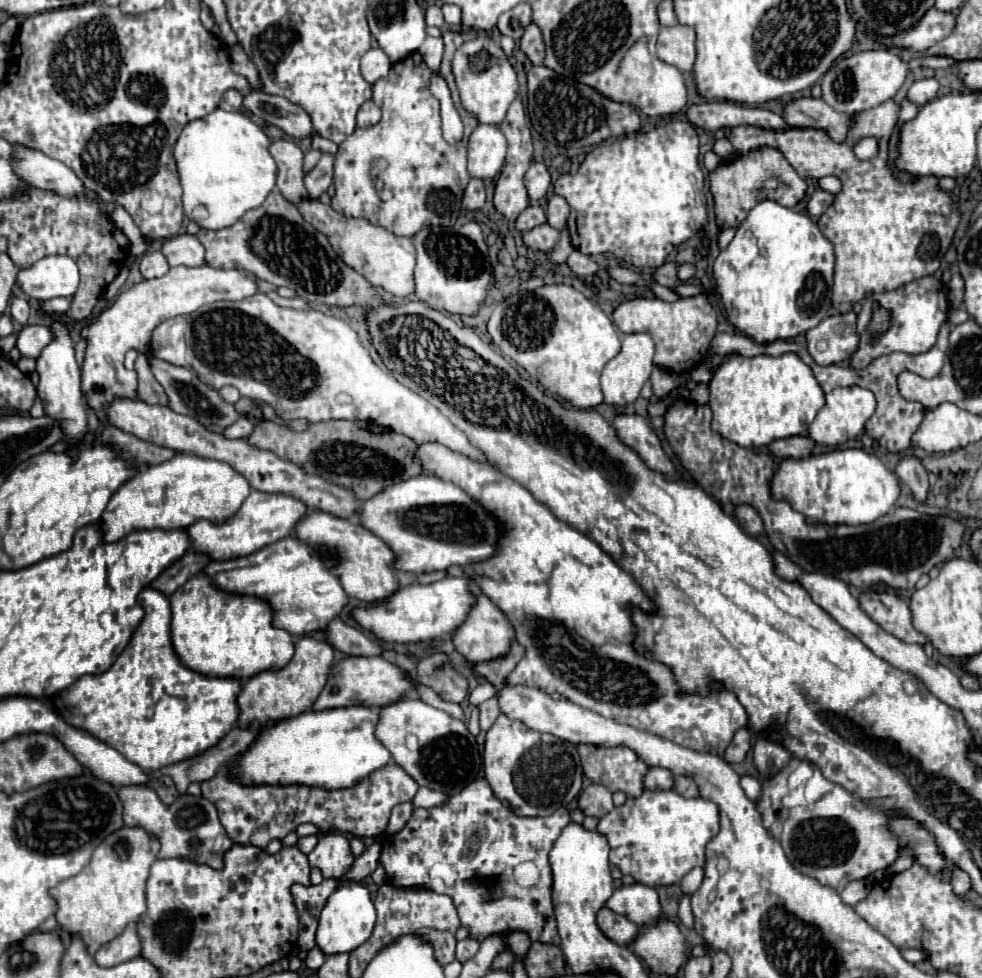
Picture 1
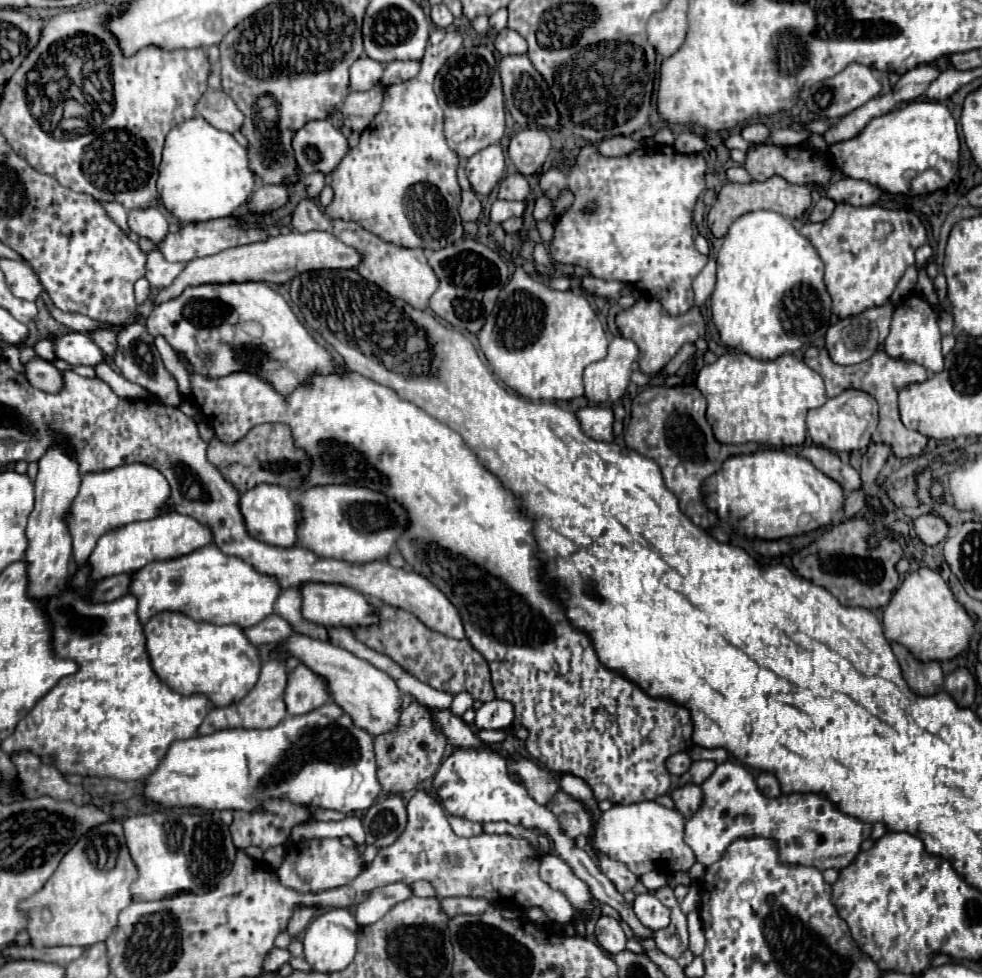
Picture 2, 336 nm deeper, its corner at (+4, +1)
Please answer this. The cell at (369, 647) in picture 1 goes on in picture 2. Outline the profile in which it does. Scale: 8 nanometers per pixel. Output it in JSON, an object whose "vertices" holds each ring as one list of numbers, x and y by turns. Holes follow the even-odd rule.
{"vertices":[[279,615,267,617,267,621,261,621,259,625,247,629,247,637,251,637,251,641,255,641,255,645,267,645,267,643,275,645,275,643,289,639,291,635,293,635,293,629,291,629,289,621,285,621]]}

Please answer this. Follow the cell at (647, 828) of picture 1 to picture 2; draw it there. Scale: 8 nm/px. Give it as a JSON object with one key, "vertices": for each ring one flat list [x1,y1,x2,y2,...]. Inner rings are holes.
{"vertices":[[657,801,613,805,597,819,595,831,589,841,599,855,607,855,609,859,625,863,637,877,649,871,673,875,679,871,689,871,695,863,691,847,683,841,683,827,685,817,677,809,667,809]]}

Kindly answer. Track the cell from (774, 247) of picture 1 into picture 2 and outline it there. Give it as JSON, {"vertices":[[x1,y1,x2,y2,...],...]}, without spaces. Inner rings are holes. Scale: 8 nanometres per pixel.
{"vertices":[[751,211,751,213,745,213,741,215,727,231,727,235,723,237,723,245,719,249,719,255,717,255,717,285,715,285,715,291,711,295,711,311,713,311,713,323,715,327,719,329,719,335,721,335,721,341,727,345,727,347,735,347,735,349,741,349,745,351,747,355,755,357,755,359,775,359,783,353,793,353,805,345,809,345,815,337,823,337,825,331,827,331,827,323,829,323,829,315,831,315,831,299,829,299,829,293,825,289,825,283,823,283,823,261,819,257,819,253,815,251,815,247,811,245,809,239,805,239,793,225,787,217,775,213,775,211]]}

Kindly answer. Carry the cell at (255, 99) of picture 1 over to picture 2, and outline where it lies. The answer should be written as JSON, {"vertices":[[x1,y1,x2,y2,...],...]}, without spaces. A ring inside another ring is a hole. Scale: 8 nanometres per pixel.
{"vertices":[[331,119,309,121,293,135,295,161,305,175,313,171,331,173,331,169,339,165,347,149,349,147,345,135,333,127]]}

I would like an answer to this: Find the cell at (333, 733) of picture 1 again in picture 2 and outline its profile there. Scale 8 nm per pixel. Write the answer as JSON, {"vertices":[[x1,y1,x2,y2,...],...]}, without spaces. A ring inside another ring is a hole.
{"vertices":[[327,703,305,715,289,715,271,729,223,729,211,735,197,735,187,741,175,741,159,769,151,773,145,783,145,797,165,807,199,807,209,811,223,809,255,809,269,797,289,799,291,803,305,803,311,807,335,809,341,813,363,811,373,805,381,793,377,781,377,765,373,751,373,737,353,725,351,717,337,705]]}

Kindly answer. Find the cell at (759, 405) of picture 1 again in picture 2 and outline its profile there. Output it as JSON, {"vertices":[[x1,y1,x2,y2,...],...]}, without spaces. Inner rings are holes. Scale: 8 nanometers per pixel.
{"vertices":[[725,353,715,363,701,367,695,385,707,399,707,421,719,443,751,441,777,449,801,445,807,435,807,411,827,401,819,373,793,353,771,361,761,361,747,353]]}

